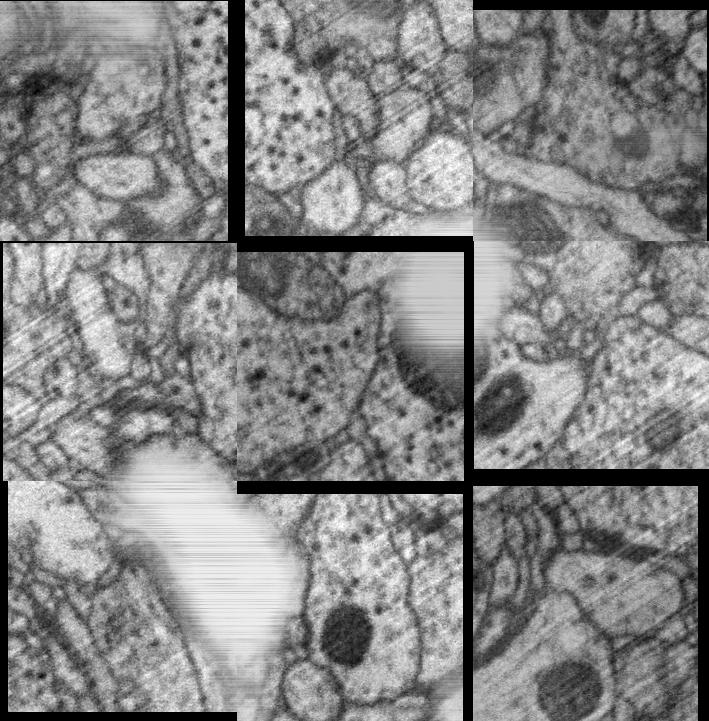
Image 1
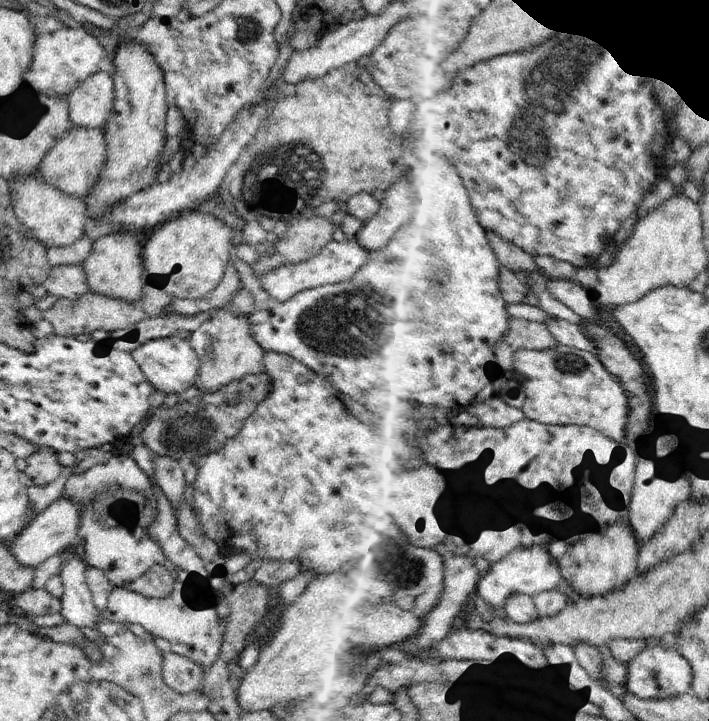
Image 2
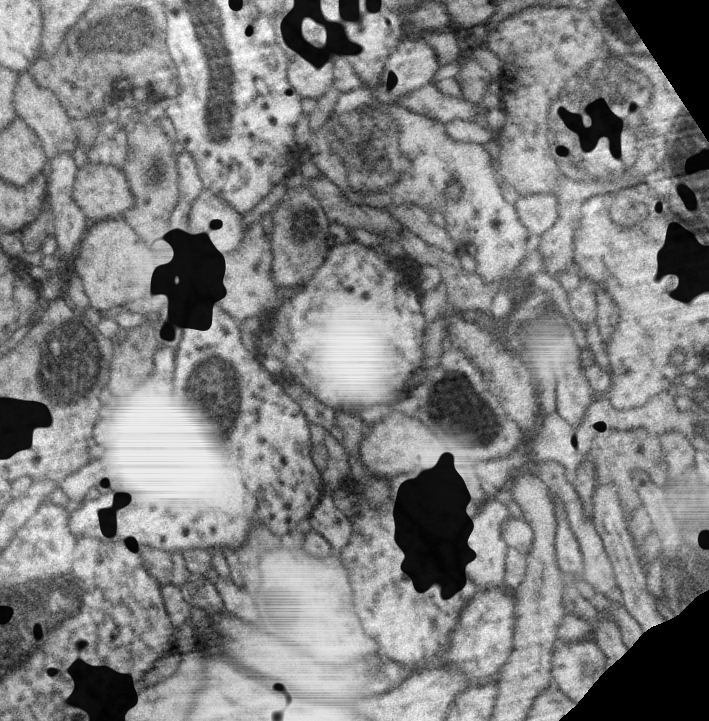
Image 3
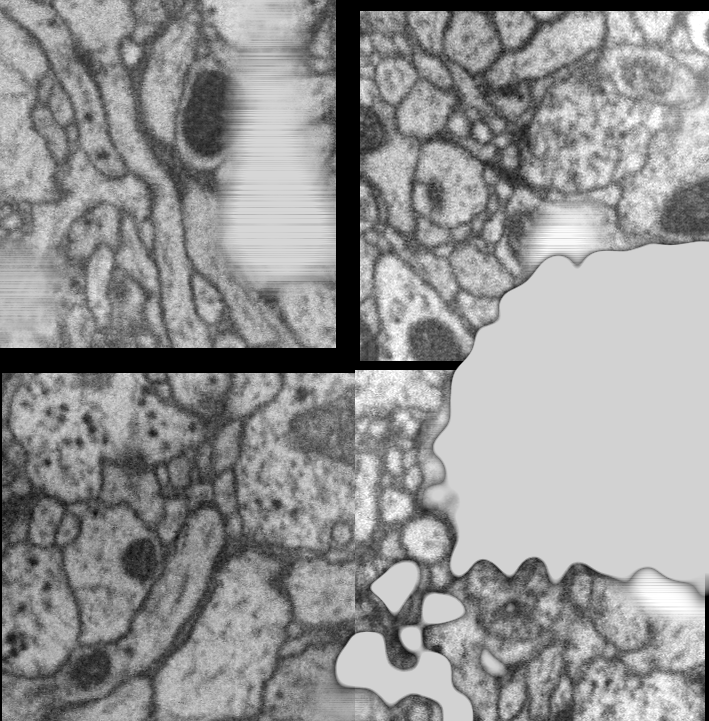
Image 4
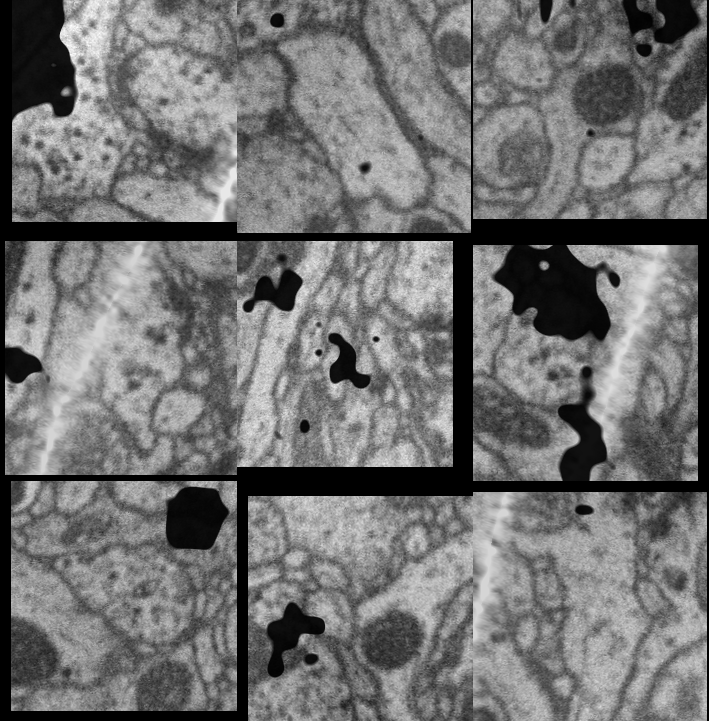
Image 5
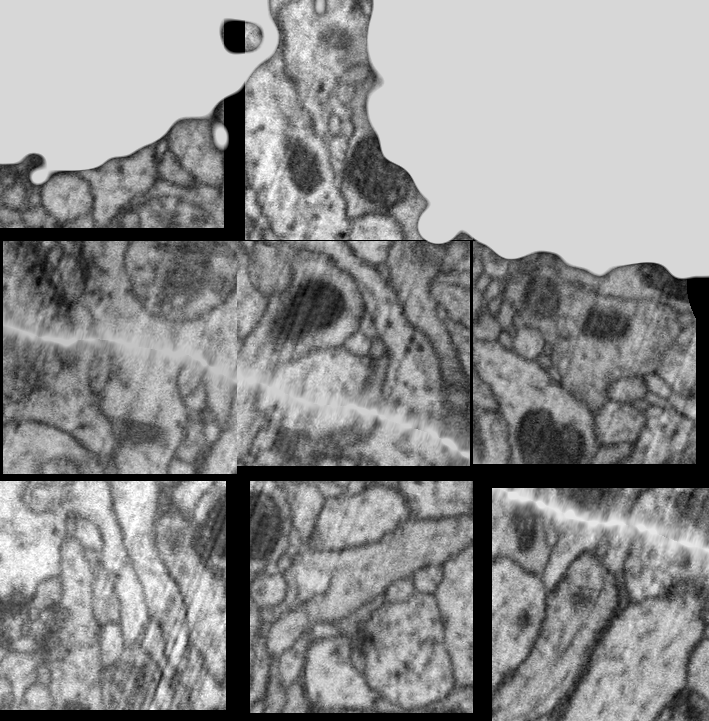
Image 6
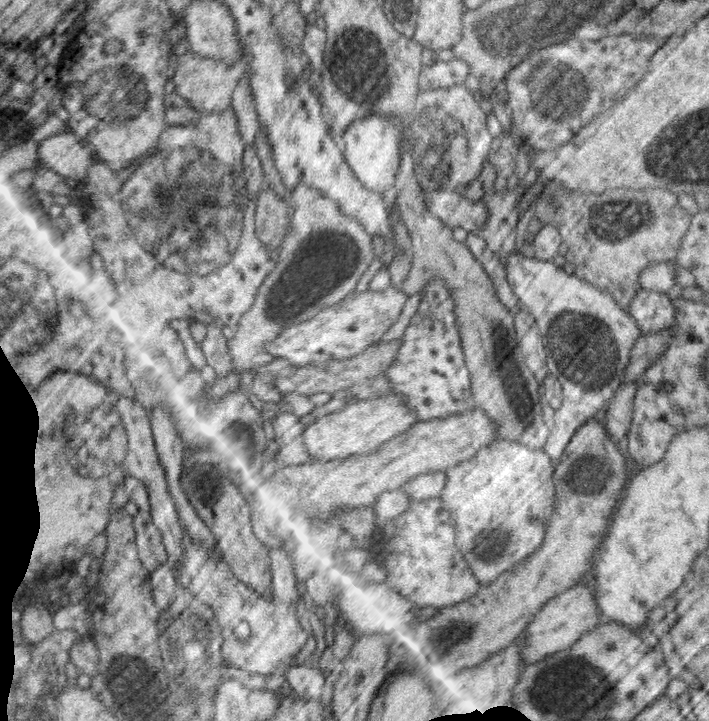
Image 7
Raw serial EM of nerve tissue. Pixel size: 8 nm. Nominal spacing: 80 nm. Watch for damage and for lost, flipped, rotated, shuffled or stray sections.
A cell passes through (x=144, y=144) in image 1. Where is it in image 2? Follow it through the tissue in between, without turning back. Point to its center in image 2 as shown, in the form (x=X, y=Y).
(x=42, y=467)

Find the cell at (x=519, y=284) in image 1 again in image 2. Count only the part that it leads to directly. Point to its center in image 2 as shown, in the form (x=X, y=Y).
(x=304, y=238)

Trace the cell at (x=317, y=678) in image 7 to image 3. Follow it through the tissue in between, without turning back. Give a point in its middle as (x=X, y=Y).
(x=568, y=557)

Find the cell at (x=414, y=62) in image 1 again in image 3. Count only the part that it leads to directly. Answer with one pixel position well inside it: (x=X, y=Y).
(x=40, y=110)

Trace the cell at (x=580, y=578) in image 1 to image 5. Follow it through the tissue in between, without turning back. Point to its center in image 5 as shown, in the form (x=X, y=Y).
(x=254, y=86)

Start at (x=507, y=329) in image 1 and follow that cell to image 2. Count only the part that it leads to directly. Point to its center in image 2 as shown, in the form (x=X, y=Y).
(x=374, y=235)

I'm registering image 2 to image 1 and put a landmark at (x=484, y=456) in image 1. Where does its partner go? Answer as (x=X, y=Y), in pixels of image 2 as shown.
(x=481, y=326)

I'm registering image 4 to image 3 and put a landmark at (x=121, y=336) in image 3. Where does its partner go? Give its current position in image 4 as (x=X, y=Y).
(x=481, y=250)

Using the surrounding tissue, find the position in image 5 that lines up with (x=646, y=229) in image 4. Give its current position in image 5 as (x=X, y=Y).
(x=62, y=673)

